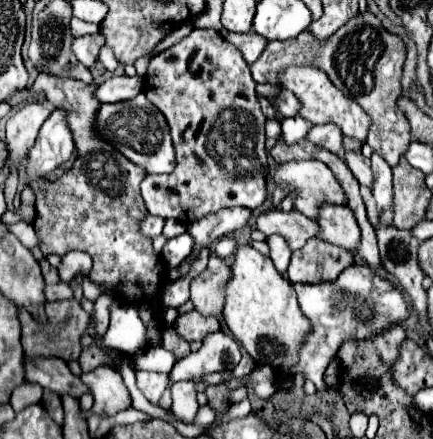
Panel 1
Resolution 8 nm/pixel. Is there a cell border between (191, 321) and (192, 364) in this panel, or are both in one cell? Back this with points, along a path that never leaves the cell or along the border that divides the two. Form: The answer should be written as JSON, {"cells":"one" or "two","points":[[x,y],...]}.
{"cells":"two","points":[[202,342],[204,341],[204,338],[208,336],[208,334],[213,334],[214,332],[221,330]]}

